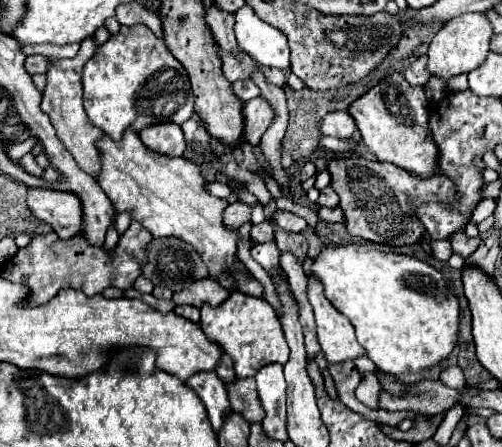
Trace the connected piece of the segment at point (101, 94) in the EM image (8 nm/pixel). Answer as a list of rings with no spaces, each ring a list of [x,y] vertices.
[[[133,25],[121,27],[117,35],[111,35],[109,41],[99,45],[93,59],[89,59],[89,63],[83,67],[83,107],[95,127],[119,141],[127,127],[133,127],[133,131],[139,133],[151,123],[173,121],[181,125],[193,115],[193,95],[185,67],[171,55],[163,39],[159,39],[147,25]]]

